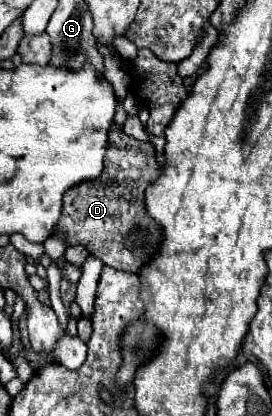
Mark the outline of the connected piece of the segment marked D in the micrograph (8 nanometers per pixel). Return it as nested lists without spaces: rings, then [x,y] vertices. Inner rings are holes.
[[[116,122],[110,126],[110,136],[100,178],[80,182],[78,186],[66,190],[58,228],[66,230],[68,244],[84,244],[88,252],[100,258],[106,266],[124,272],[138,272],[142,264],[154,258],[158,246],[162,244],[162,226],[146,214],[144,204],[146,186],[154,182],[160,166],[156,162],[154,146],[124,134]]]

